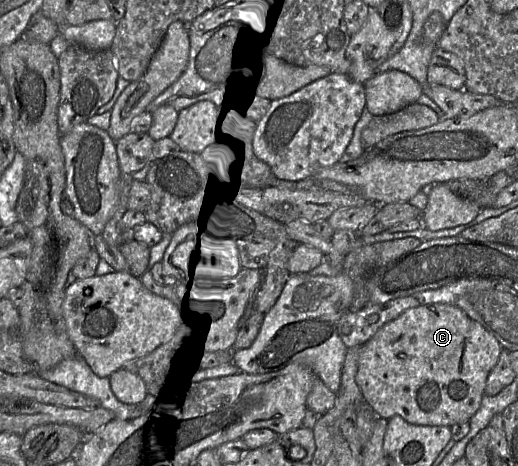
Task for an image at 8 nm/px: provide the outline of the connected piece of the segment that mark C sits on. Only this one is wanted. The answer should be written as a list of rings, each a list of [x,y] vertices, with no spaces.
[[[449,304],[420,305],[383,325],[360,346],[355,381],[363,400],[378,417],[389,419],[399,415],[411,424],[452,426],[469,421],[478,410],[486,379],[502,349],[493,335],[460,308]]]

